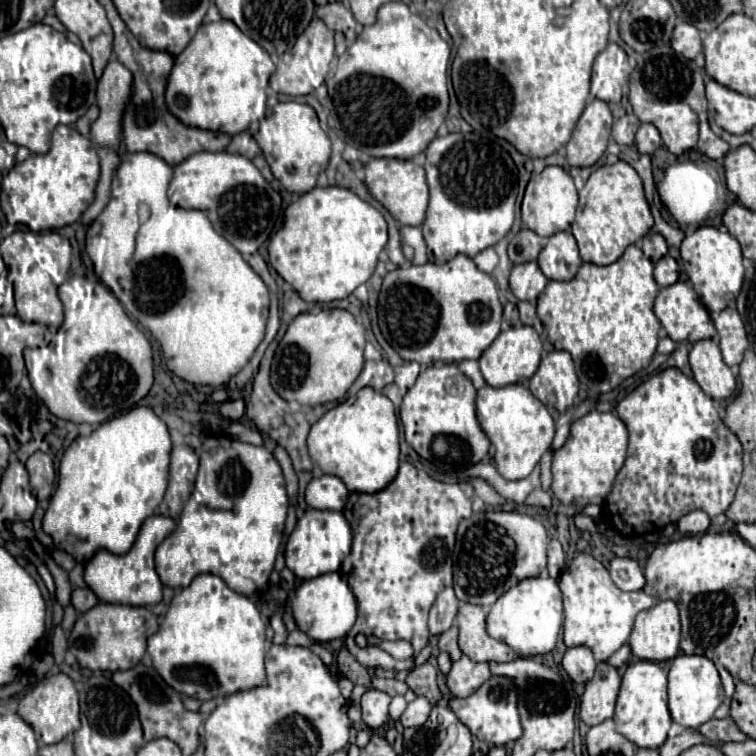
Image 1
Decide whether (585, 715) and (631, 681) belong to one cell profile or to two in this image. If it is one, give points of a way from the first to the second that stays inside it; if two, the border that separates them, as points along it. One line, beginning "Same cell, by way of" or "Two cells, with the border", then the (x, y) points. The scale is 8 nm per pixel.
Two cells, with the border (613, 719), (615, 705), (617, 702), (617, 697), (619, 694), (621, 684), (622, 672)

